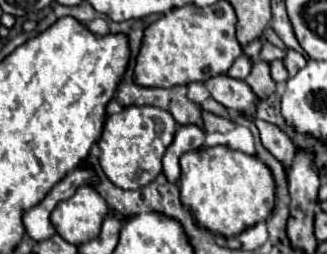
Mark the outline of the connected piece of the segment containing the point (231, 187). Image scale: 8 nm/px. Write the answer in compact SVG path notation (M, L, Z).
M228 146L198 148L180 158L180 198L192 210L196 224L224 238L238 236L246 228L264 222L274 210L274 178L270 168L256 156Z

